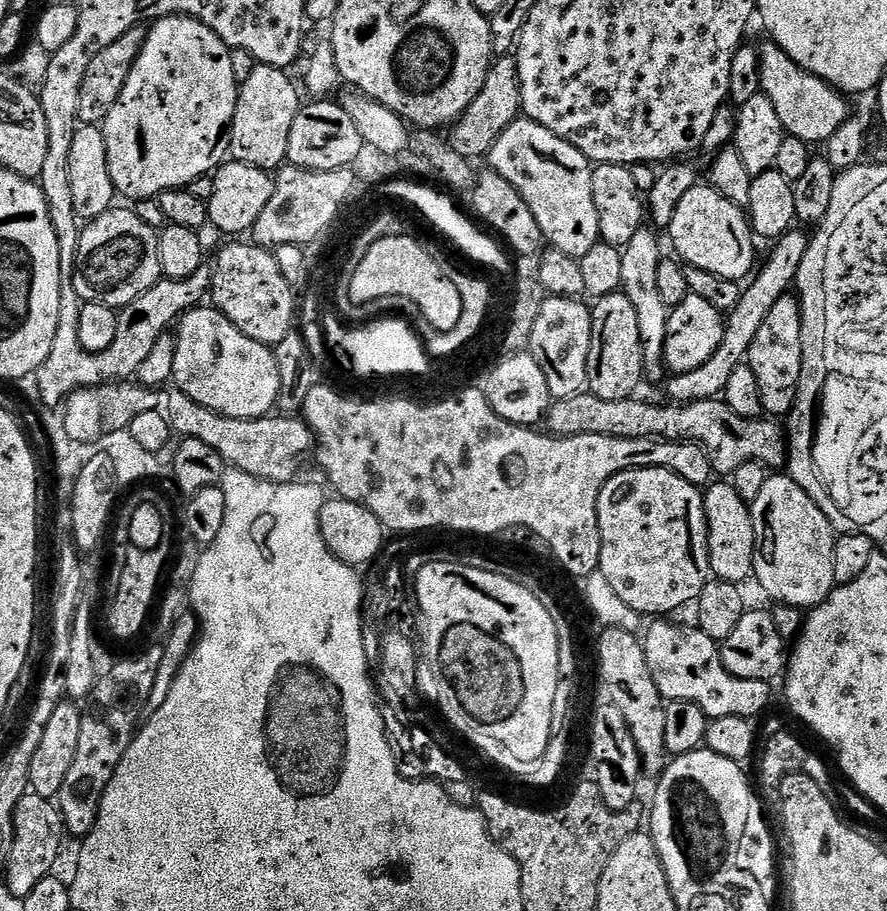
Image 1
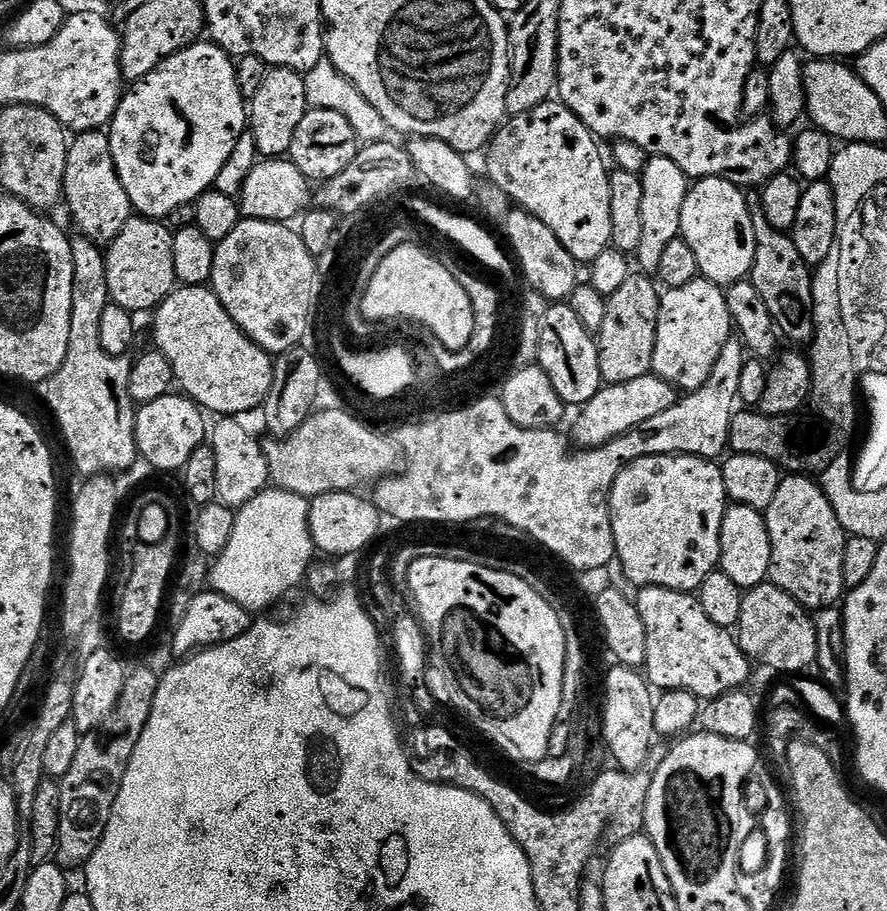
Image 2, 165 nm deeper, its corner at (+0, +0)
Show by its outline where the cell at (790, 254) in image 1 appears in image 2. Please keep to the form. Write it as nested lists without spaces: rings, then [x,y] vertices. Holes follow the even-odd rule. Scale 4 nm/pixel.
[[[654,374],[639,376],[630,382],[601,387],[589,401],[579,405],[577,412],[580,413],[572,424],[571,443],[577,449],[600,448],[604,444],[609,444],[614,438],[626,434],[634,426],[654,418],[654,414],[662,414],[662,410],[670,410],[670,406],[674,406],[677,399],[677,389],[660,381]]]

